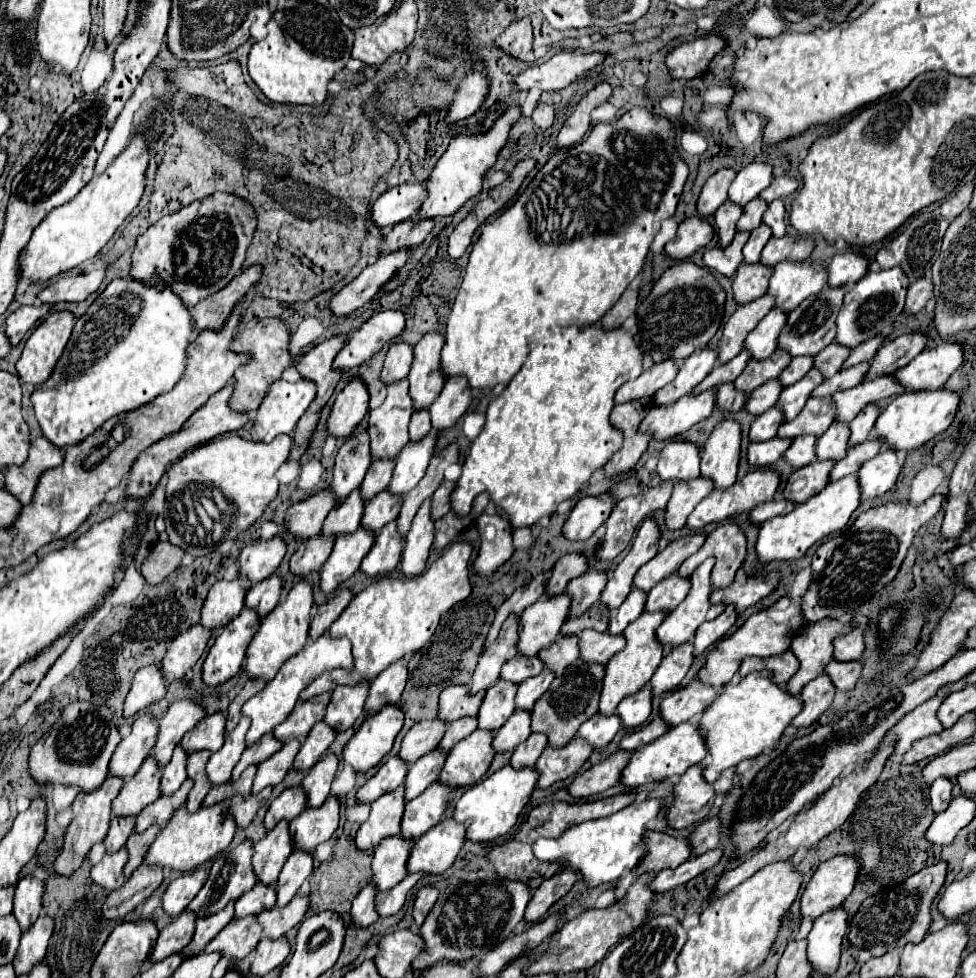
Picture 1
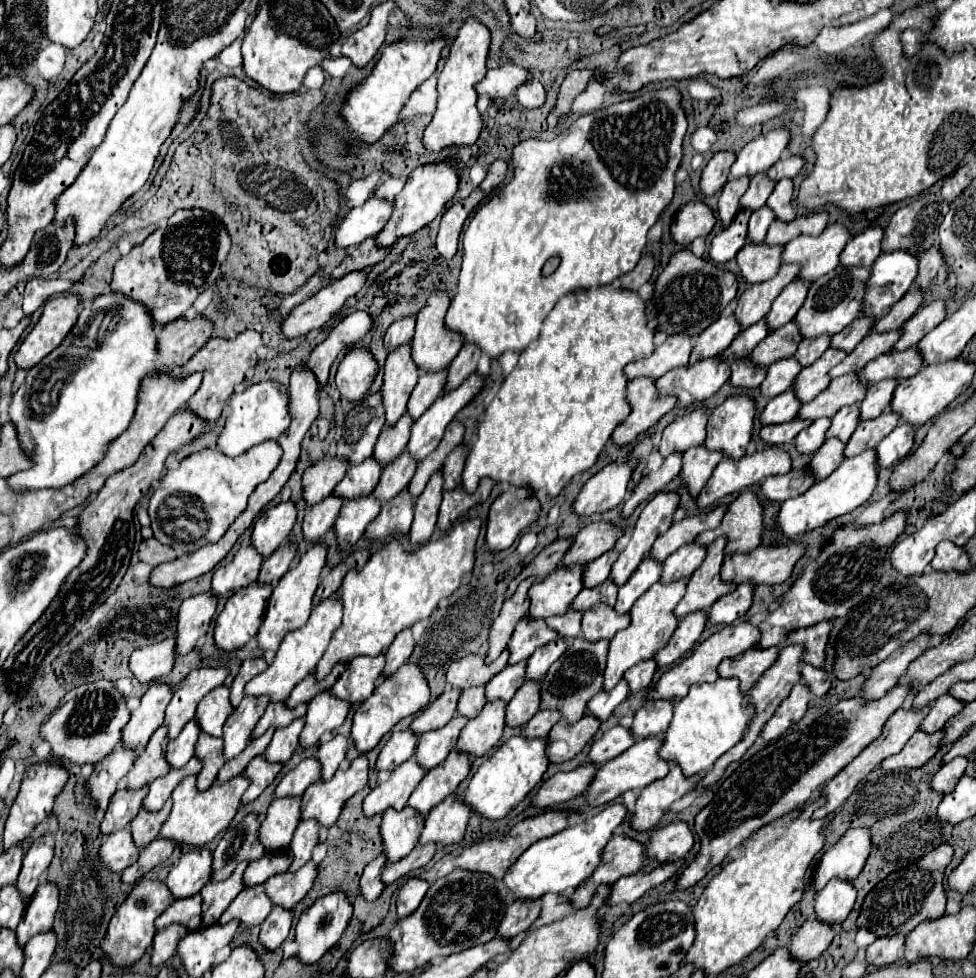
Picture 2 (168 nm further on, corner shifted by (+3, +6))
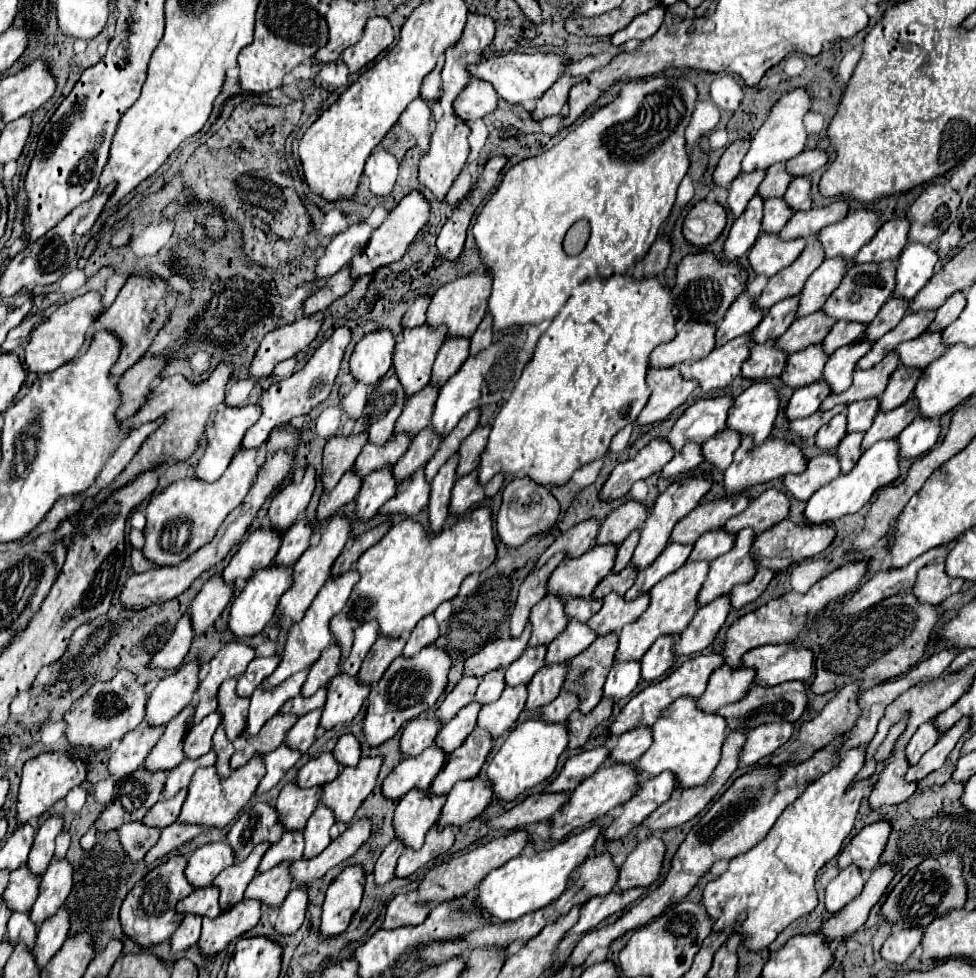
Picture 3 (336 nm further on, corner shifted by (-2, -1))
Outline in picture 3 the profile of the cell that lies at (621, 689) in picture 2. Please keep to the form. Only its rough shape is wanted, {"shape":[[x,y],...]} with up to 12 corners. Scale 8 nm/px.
{"shape":[[639,662],[613,664],[603,696],[619,702],[641,680]]}

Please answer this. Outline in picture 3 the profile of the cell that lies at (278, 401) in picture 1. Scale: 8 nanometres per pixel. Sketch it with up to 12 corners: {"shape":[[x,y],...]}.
{"shape":[[261,404],[221,408],[197,478],[215,482],[231,464]]}

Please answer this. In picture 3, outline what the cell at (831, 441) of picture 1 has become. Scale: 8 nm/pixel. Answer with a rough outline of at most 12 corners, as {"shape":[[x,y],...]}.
{"shape":[[879,398],[847,408],[847,432],[867,432],[879,410]]}

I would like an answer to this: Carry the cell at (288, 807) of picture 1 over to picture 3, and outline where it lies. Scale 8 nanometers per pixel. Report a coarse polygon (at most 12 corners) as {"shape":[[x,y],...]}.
{"shape":[[331,754],[309,760],[295,780],[299,788],[335,780],[341,766]]}

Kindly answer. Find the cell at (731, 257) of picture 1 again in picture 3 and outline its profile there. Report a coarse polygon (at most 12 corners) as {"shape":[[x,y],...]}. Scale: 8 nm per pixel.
{"shape":[[749,200],[725,240],[723,256],[735,262],[761,232],[763,200]]}

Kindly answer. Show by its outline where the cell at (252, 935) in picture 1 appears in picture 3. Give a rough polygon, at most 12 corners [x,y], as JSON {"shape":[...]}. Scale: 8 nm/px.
{"shape":[[289,862],[257,874],[247,900],[279,908],[291,890]]}

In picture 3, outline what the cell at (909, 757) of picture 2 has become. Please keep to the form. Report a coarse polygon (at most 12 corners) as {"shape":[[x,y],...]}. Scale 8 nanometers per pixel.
{"shape":[[893,758],[869,796],[869,806],[907,800],[917,782],[905,780],[909,762]]}

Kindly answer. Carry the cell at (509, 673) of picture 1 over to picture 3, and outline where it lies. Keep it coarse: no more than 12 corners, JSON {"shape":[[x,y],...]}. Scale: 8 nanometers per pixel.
{"shape":[[547,594],[529,618],[529,648],[553,642],[569,622],[561,598]]}

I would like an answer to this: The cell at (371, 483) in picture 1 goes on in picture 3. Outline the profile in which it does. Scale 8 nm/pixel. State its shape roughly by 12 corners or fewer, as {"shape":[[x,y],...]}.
{"shape":[[425,386],[405,402],[393,434],[417,436],[429,426],[439,390]]}

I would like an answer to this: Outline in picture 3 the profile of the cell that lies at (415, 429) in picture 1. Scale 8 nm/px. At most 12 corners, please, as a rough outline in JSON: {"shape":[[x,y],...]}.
{"shape":[[449,338],[437,352],[431,386],[459,372],[469,356],[469,340]]}

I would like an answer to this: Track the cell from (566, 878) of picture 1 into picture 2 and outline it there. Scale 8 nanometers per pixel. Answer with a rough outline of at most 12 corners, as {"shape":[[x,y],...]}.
{"shape":[[514,901],[498,925],[500,939],[512,939],[540,915],[540,901]]}

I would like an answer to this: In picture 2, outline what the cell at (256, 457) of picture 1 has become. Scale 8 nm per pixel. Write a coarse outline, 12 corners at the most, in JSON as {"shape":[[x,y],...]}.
{"shape":[[276,441],[238,457],[204,449],[182,459],[150,495],[196,497],[210,521],[184,551],[216,543],[280,461]]}

